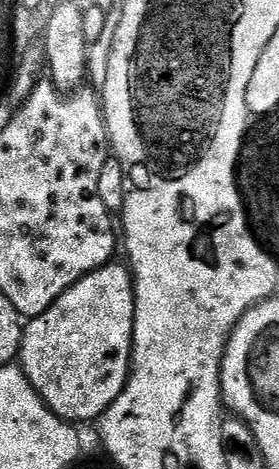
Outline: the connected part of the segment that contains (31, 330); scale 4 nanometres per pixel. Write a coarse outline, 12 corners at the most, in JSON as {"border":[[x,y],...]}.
{"border":[[93,270],[22,332],[50,411],[101,419],[130,377],[134,280]]}

